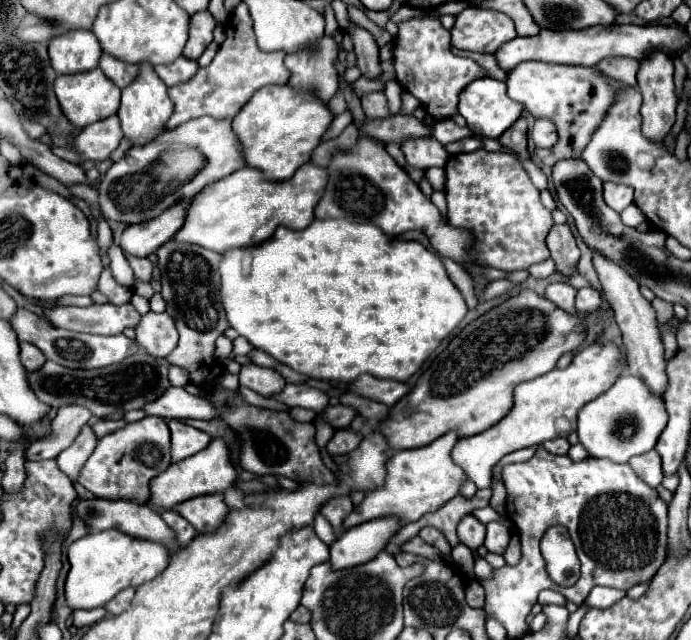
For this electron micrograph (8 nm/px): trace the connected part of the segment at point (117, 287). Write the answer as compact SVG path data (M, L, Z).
M104 268L100 280L98 280L98 290L108 298L110 304L126 304L132 298L132 290L128 290L126 286L118 284L112 276L110 268Z

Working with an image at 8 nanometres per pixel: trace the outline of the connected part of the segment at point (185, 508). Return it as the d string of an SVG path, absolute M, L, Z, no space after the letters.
M210 494L186 500L176 508L176 512L180 512L200 534L216 532L228 516L228 508L224 504L222 494Z

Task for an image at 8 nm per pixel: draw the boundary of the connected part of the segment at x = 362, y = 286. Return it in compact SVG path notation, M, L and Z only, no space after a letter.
M314 220L306 230L290 230L286 226L278 226L274 236L268 242L262 242L254 248L240 248L230 250L222 254L222 264L218 268L222 276L220 292L222 292L222 304L226 310L226 318L234 330L238 330L240 336L244 336L254 348L264 350L278 362L290 366L292 370L316 378L316 380L342 380L342 382L354 382L362 374L372 374L376 378L392 378L406 382L418 368L424 364L424 360L440 346L440 342L462 322L468 308L460 294L460 290L452 284L452 280L446 274L444 264L436 254L432 254L426 246L422 246L416 240L400 240L386 236L380 228L374 228L372 224L354 224L346 220Z

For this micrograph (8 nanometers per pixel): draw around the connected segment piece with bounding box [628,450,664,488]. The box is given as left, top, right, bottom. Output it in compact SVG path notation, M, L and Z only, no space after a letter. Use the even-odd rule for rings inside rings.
M650 450L642 456L634 456L634 460L628 462L632 470L636 472L638 478L642 478L648 486L656 488L662 482L662 466L660 466L660 456L656 450Z

